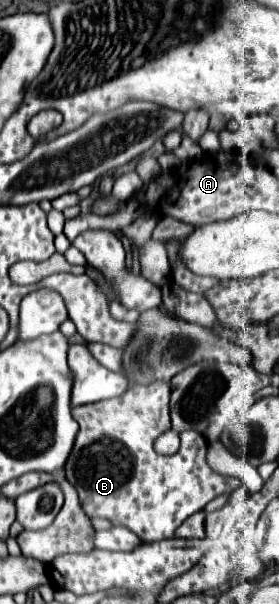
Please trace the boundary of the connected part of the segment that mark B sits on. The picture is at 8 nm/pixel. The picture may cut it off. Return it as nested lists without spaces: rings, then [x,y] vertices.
[[[150,383],[150,385],[136,385],[136,387],[128,387],[128,389],[126,389],[126,391],[124,391],[124,393],[122,393],[122,395],[120,395],[120,397],[114,397],[114,399],[106,399],[106,401],[98,401],[98,403],[92,403],[92,405],[84,405],[84,407],[74,407],[74,409],[72,409],[72,415],[74,415],[74,419],[76,419],[76,421],[78,421],[78,425],[80,425],[80,431],[78,431],[78,435],[76,435],[76,443],[74,443],[74,449],[72,449],[72,453],[70,453],[70,457],[68,457],[68,463],[66,463],[66,467],[64,467],[64,471],[66,471],[66,479],[68,479],[68,481],[70,481],[70,483],[72,483],[72,485],[74,485],[74,487],[76,487],[76,491],[78,491],[78,495],[80,495],[80,503],[82,503],[82,509],[84,509],[84,513],[86,513],[86,515],[88,515],[88,517],[102,517],[102,519],[110,519],[110,521],[112,521],[112,523],[114,523],[114,525],[120,525],[120,527],[128,527],[128,529],[130,529],[130,531],[134,531],[134,533],[136,533],[136,535],[138,535],[138,537],[140,537],[140,539],[142,539],[142,541],[160,541],[160,539],[168,539],[168,537],[172,537],[172,535],[174,535],[174,531],[176,531],[176,529],[178,529],[178,527],[180,527],[180,525],[182,525],[182,523],[184,523],[184,521],[186,521],[186,519],[188,519],[188,517],[190,517],[190,515],[194,515],[194,513],[198,513],[198,511],[202,511],[202,507],[204,507],[204,505],[206,505],[206,503],[208,503],[208,501],[212,501],[212,499],[214,499],[214,497],[218,497],[218,495],[224,495],[224,493],[230,493],[230,491],[232,491],[232,493],[234,493],[234,491],[236,491],[236,489],[238,489],[238,487],[240,487],[240,481],[238,481],[238,479],[234,479],[234,477],[232,477],[232,489],[230,489],[230,479],[226,479],[226,477],[222,477],[222,475],[218,475],[218,473],[214,473],[214,471],[212,471],[212,469],[210,469],[210,467],[208,467],[208,463],[206,463],[206,440],[207,440],[207,442],[214,442],[214,441],[208,441],[208,439],[204,439],[204,437],[202,437],[202,435],[200,435],[200,433],[196,433],[196,431],[182,431],[182,433],[180,433],[180,449],[178,449],[178,453],[174,453],[174,455],[158,455],[158,453],[156,453],[156,451],[154,451],[154,441],[156,441],[156,437],[158,437],[158,435],[162,435],[162,433],[164,433],[164,431],[168,431],[168,429],[170,429],[170,427],[172,427],[172,425],[170,425],[170,409],[168,409],[168,403],[170,403],[170,391],[168,391],[168,383]]]

